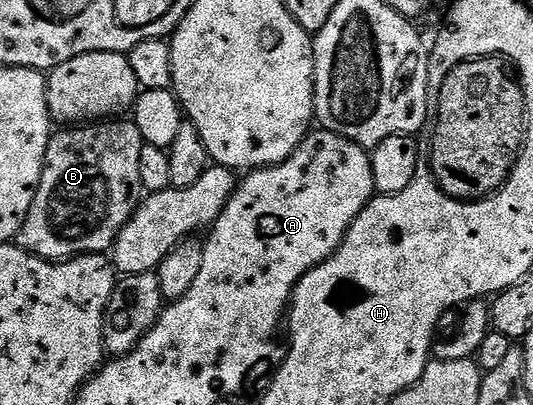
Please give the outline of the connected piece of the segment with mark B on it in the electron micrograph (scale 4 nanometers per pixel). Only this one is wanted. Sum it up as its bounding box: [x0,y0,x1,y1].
[17,121,144,261]

